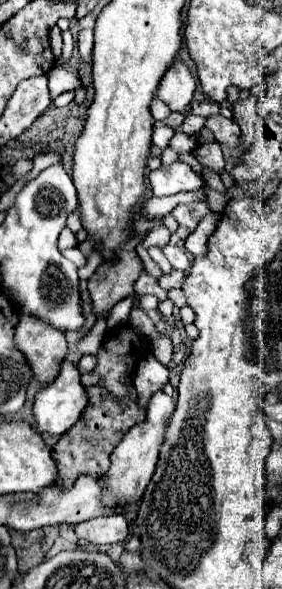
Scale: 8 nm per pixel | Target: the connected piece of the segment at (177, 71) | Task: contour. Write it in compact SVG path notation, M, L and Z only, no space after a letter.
M178 61L174 63L166 75L162 77L156 95L172 109L178 113L185 113L188 103L192 101L196 89L196 79L192 75L192 71L188 69L186 63Z

